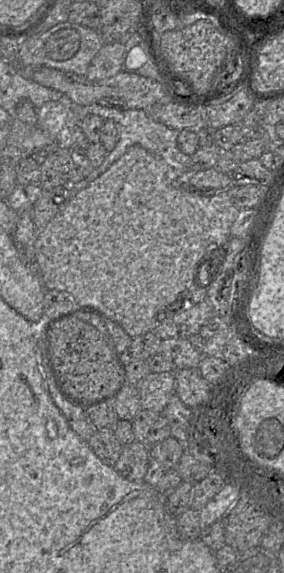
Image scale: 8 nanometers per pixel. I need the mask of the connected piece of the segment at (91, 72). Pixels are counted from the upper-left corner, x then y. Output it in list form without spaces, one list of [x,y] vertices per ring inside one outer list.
[[[106,42],[90,63],[86,78],[91,82],[106,80],[122,71],[125,45]]]

